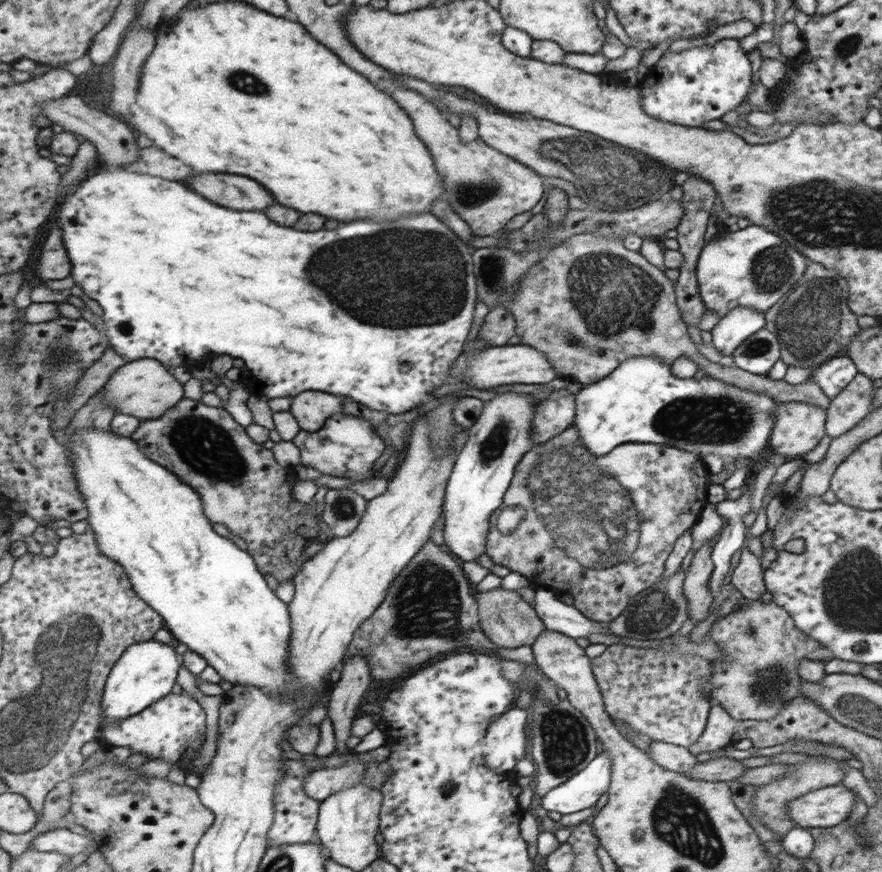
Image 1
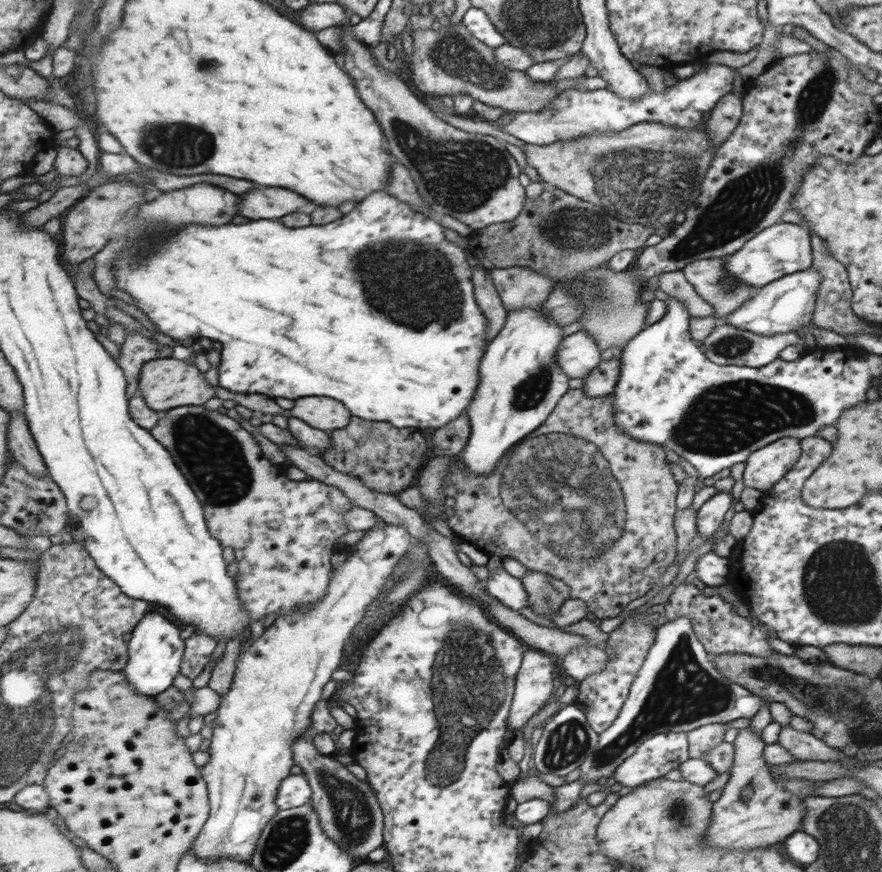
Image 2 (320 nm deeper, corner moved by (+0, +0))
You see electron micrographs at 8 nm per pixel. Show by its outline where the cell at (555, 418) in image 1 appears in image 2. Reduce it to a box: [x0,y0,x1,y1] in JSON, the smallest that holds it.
[582,359,620,398]

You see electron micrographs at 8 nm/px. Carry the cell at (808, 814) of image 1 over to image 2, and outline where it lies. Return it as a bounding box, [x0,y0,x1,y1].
[704,726,807,850]

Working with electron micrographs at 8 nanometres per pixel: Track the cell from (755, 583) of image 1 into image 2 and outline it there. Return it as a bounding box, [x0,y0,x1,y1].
[690,551,730,588]

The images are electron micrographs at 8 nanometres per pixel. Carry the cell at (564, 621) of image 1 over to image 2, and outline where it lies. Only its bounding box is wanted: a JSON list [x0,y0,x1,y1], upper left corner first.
[483,568,527,611]

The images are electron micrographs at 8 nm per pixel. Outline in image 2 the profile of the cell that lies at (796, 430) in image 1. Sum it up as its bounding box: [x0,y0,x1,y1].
[742,437,801,492]

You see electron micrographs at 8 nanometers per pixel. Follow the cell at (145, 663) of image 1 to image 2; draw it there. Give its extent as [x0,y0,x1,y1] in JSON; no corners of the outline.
[123,608,186,697]

